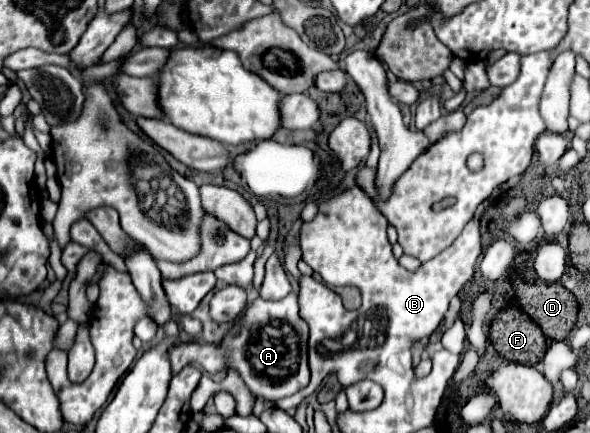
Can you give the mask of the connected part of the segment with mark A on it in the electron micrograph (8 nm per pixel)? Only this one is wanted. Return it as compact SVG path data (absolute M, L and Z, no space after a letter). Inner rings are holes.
M290 293L280 301L264 301L256 299L246 307L244 315L228 329L216 345L200 345L200 343L182 342L170 349L170 361L174 373L178 373L186 363L198 361L206 371L228 371L234 369L250 389L254 397L266 399L284 399L294 395L310 381L308 369L308 323L298 313L298 297ZM290 325L290 329L282 329Z

